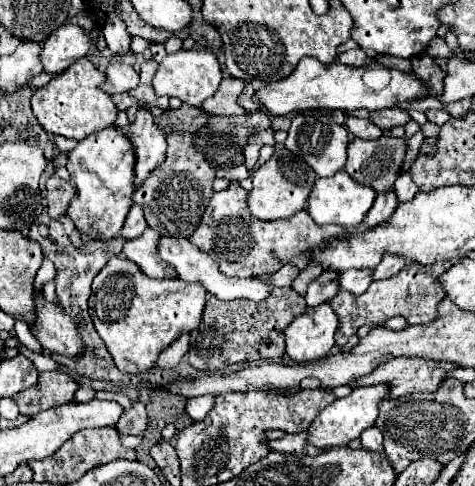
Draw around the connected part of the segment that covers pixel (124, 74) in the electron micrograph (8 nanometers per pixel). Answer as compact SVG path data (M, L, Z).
M112 61L108 65L108 69L106 69L106 83L104 83L104 91L108 95L128 93L136 85L138 85L138 73L134 71L132 65L128 65L124 61Z

